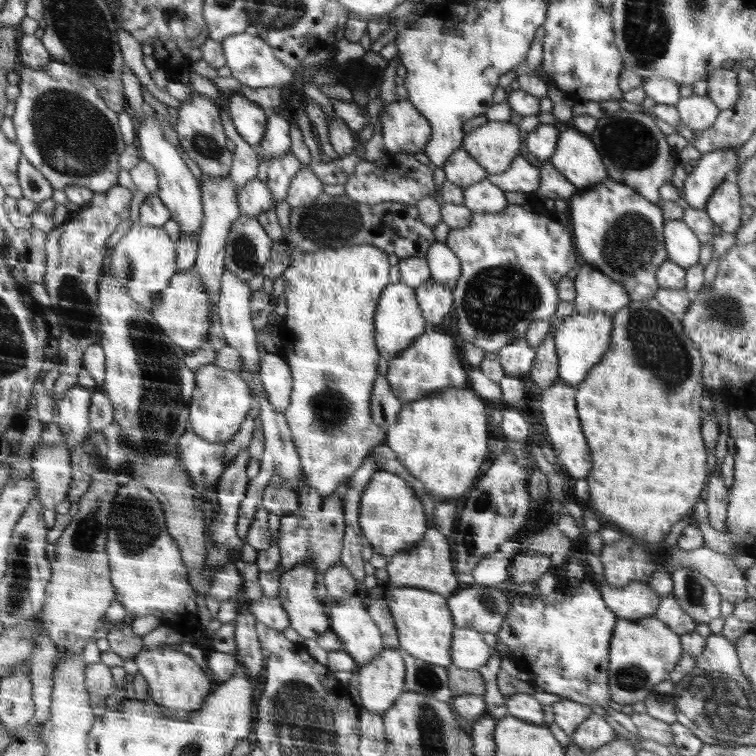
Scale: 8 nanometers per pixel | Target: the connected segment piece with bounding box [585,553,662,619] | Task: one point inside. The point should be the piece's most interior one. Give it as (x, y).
(637, 601)

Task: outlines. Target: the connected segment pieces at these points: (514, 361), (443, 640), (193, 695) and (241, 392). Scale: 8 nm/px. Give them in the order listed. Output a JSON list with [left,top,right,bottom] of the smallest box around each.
[[498,338,535,376],[383,587,452,666],[133,647,212,712],[190,363,255,444]]

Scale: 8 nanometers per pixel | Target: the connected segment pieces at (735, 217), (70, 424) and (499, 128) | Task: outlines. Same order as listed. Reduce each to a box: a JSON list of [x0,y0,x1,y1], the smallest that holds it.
[[705,177,742,234],[58,385,92,451],[464,121,520,175]]

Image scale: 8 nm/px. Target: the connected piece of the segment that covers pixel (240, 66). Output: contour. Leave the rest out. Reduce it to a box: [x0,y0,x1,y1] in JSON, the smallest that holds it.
[221,32,308,88]

